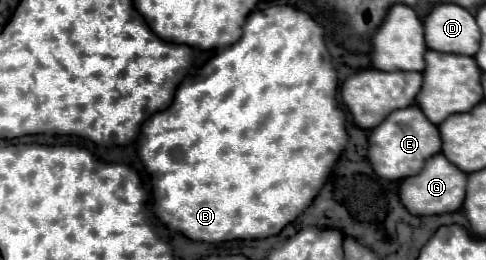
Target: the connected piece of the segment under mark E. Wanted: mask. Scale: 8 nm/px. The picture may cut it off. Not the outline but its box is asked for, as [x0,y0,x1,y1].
[367,106,441,180]

